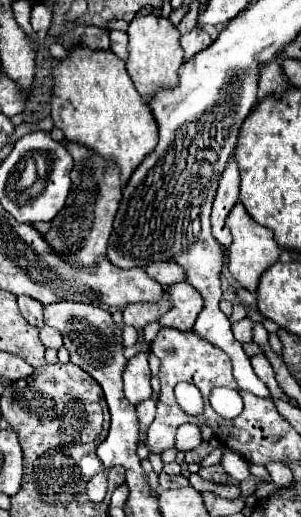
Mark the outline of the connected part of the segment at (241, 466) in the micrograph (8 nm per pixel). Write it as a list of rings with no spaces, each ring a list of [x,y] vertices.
[[[225,448],[225,454],[223,454],[223,460],[221,460],[225,472],[235,480],[235,482],[245,482],[251,478],[251,472],[249,472],[249,466],[247,462],[243,460],[243,456],[239,456],[237,452],[229,452]]]

